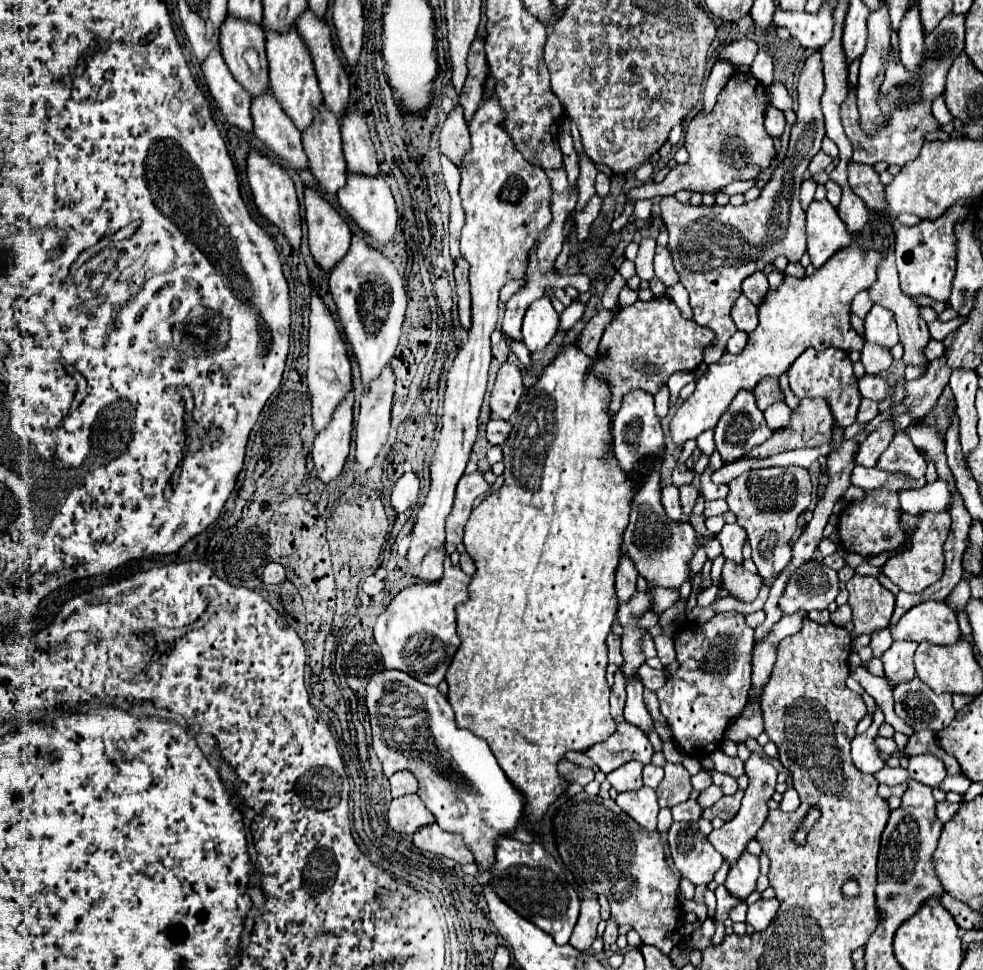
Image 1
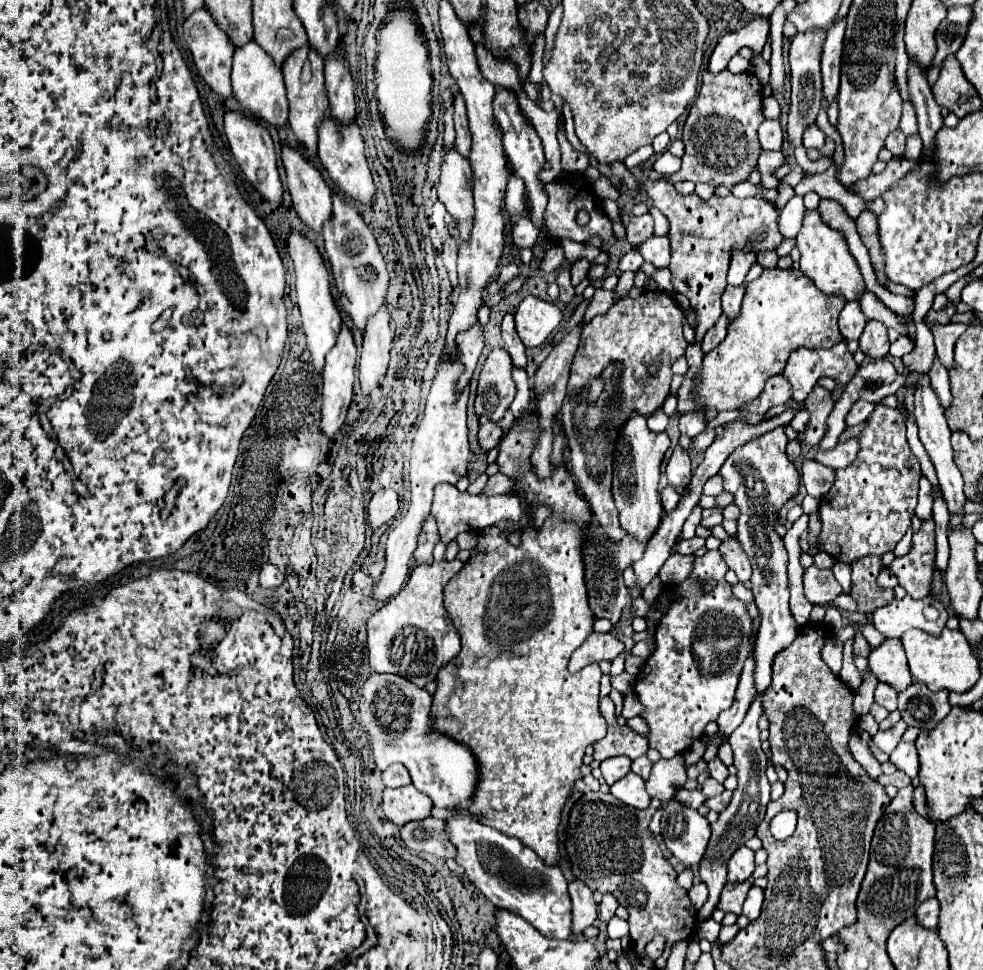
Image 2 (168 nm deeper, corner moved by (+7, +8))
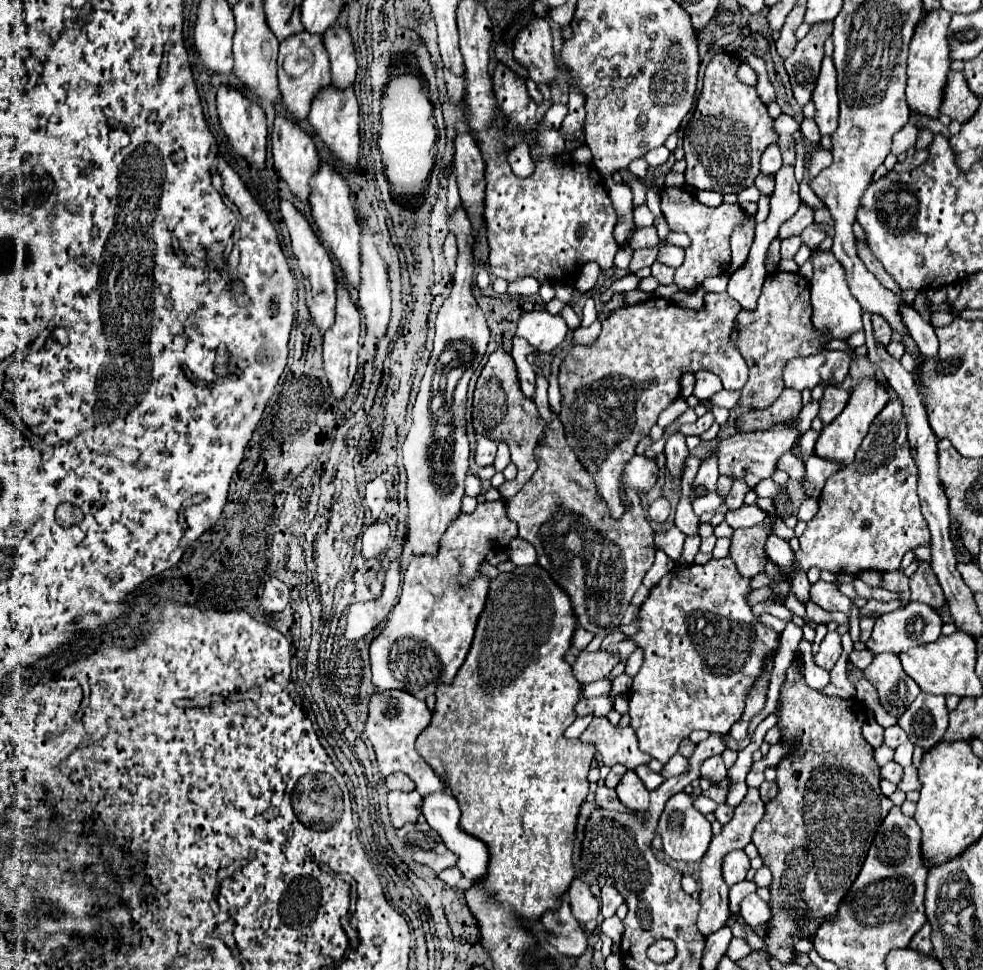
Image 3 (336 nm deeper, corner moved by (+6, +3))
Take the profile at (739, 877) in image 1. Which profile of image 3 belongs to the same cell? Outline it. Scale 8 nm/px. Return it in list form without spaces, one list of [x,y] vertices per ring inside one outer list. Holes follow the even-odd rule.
[[[731,851],[729,855],[725,855],[723,879],[729,887],[743,881],[747,871],[749,871],[749,857],[745,855],[745,851]]]

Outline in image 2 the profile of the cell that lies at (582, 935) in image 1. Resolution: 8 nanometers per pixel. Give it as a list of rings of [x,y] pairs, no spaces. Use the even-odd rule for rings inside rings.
[[[572,880],[568,884],[568,892],[572,898],[572,934],[576,936],[598,918],[598,906],[592,898],[592,890],[580,880]]]

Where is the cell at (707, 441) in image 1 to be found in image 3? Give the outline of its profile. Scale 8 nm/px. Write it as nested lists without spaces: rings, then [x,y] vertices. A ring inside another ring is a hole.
[[[723,389],[723,391],[715,393],[709,401],[711,401],[715,407],[733,409],[733,407],[737,405],[737,401],[739,401],[739,391],[727,391],[727,389]]]

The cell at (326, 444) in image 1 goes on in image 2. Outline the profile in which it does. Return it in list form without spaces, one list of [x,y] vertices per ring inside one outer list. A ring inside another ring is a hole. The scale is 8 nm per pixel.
[[[342,324],[342,330],[338,334],[338,342],[334,344],[334,348],[326,354],[326,362],[324,362],[324,370],[322,370],[322,384],[324,384],[324,392],[322,392],[322,430],[328,438],[334,438],[334,434],[340,430],[340,426],[346,420],[346,412],[348,412],[348,404],[352,400],[352,384],[354,384],[354,366],[356,366],[356,346],[354,346],[354,338],[352,332],[346,324]]]

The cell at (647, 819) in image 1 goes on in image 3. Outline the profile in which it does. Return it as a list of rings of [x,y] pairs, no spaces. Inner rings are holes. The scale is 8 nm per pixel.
[[[627,771],[623,775],[615,791],[617,791],[619,801],[633,811],[641,811],[641,809],[645,811],[649,807],[649,791],[645,789],[643,781],[633,771]]]

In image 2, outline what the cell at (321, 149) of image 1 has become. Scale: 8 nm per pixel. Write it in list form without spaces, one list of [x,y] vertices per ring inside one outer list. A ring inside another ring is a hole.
[[[302,46],[294,50],[282,64],[282,74],[286,80],[286,90],[288,90],[288,102],[290,102],[290,128],[296,134],[296,138],[304,144],[306,152],[310,156],[316,156],[318,148],[318,138],[316,138],[316,124],[324,120],[324,112],[328,112],[328,98],[326,98],[326,88],[324,88],[324,58],[310,46]]]

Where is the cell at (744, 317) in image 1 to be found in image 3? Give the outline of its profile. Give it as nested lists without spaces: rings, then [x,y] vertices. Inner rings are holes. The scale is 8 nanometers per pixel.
[[[709,293],[705,295],[705,309],[695,311],[675,305],[673,301],[651,297],[637,305],[627,305],[617,309],[603,321],[601,335],[591,345],[575,345],[559,371],[559,387],[561,387],[561,413],[559,419],[565,427],[565,437],[569,447],[585,465],[585,471],[593,477],[597,491],[607,503],[611,519],[621,519],[623,505],[619,499],[619,481],[623,473],[623,465],[635,455],[637,443],[649,433],[649,429],[657,423],[659,413],[679,397],[679,379],[685,371],[707,369],[721,377],[725,389],[741,389],[747,383],[747,363],[730,340],[735,315],[741,305],[733,301],[727,293]]]

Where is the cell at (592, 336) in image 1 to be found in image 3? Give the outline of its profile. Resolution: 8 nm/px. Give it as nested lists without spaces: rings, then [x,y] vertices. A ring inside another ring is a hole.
[[[555,413],[543,429],[535,459],[537,473],[507,501],[507,513],[519,525],[519,537],[535,547],[539,565],[569,593],[577,623],[583,629],[599,633],[621,625],[623,613],[655,555],[655,531],[645,519],[637,493],[627,491],[631,509],[619,521],[613,521],[593,479],[567,445],[563,425]]]

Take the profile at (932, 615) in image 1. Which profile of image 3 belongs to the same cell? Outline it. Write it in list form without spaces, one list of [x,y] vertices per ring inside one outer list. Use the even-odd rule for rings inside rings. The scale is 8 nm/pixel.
[[[909,603],[905,607],[899,607],[897,611],[881,615],[875,621],[875,627],[873,627],[871,639],[867,641],[867,647],[871,653],[885,653],[885,651],[901,653],[911,647],[937,641],[941,635],[941,625],[943,625],[943,619],[937,611],[933,611],[933,607],[929,607],[925,603]]]

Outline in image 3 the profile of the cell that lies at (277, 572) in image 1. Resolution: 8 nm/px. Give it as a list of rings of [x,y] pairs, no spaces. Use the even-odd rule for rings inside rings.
[[[271,577],[265,583],[261,607],[265,609],[265,613],[279,613],[287,607],[287,603],[289,603],[289,587],[283,581],[279,581],[277,577]]]

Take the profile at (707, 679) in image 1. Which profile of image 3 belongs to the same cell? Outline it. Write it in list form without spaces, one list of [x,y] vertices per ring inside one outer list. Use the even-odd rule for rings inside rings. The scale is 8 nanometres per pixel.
[[[723,557],[687,569],[675,567],[651,589],[647,601],[641,605],[637,615],[641,631],[631,639],[645,649],[645,661],[631,685],[629,715],[641,751],[649,753],[659,763],[665,765],[677,753],[679,743],[695,729],[729,733],[731,725],[739,721],[743,713],[749,687],[761,675],[765,655],[779,647],[779,633],[753,617],[745,601],[747,593],[749,579],[737,573],[729,557]]]

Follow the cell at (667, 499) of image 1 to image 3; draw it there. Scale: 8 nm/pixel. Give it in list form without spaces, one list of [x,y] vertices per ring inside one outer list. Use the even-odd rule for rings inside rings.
[[[659,497],[659,499],[649,507],[649,517],[651,517],[653,521],[659,521],[659,523],[667,521],[669,513],[671,513],[671,503],[669,503],[667,497]]]

